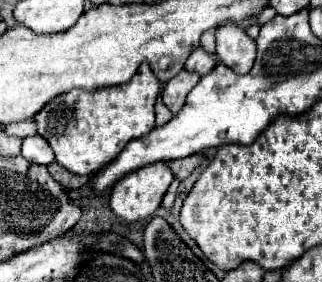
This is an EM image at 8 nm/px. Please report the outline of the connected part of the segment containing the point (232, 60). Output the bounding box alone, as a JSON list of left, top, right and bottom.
[216,24,256,74]

